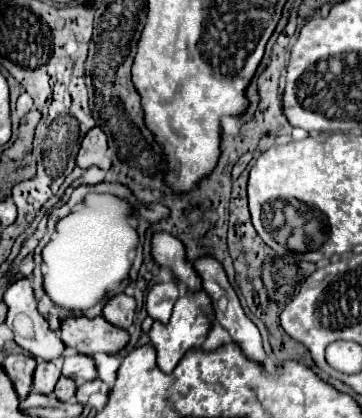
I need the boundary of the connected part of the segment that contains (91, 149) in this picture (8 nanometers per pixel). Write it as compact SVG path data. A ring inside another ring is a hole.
M92 127L84 141L82 141L82 147L78 151L78 167L82 169L88 169L92 165L98 165L102 169L110 169L110 159L106 155L108 151L108 139L106 139L106 133L100 129L100 127Z

